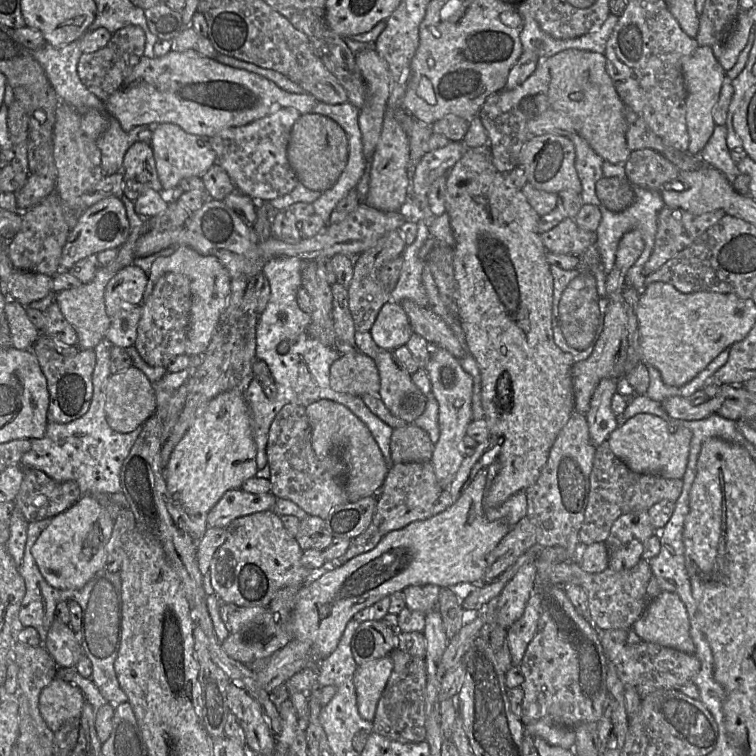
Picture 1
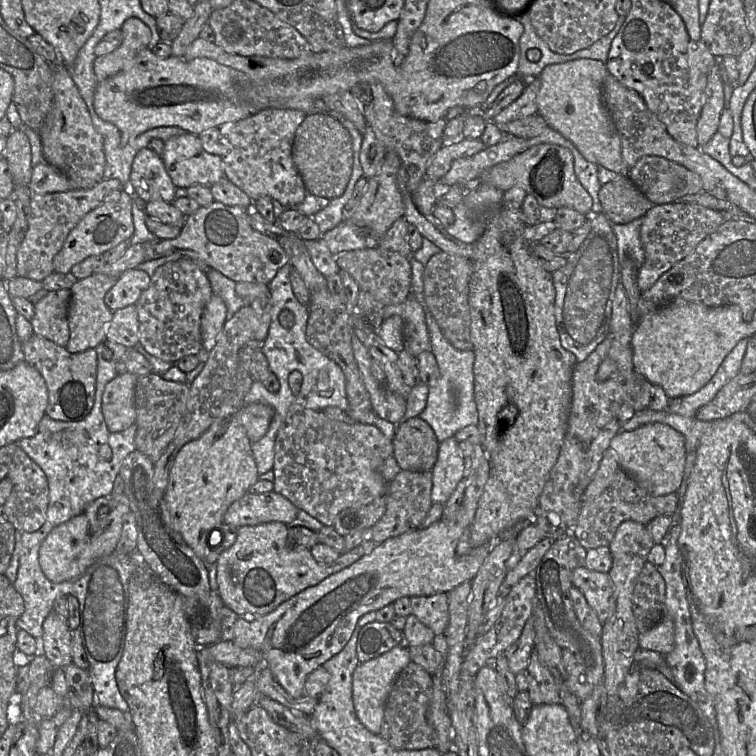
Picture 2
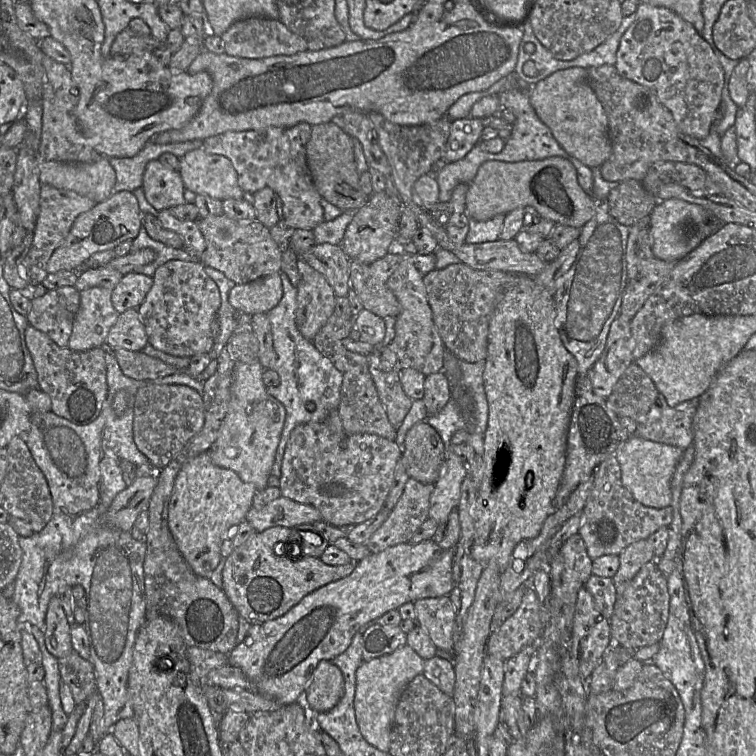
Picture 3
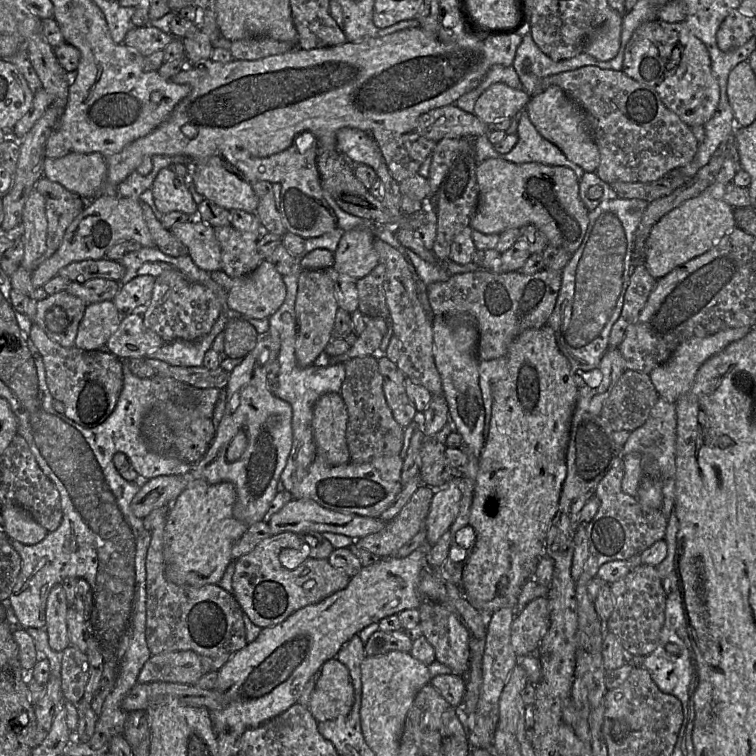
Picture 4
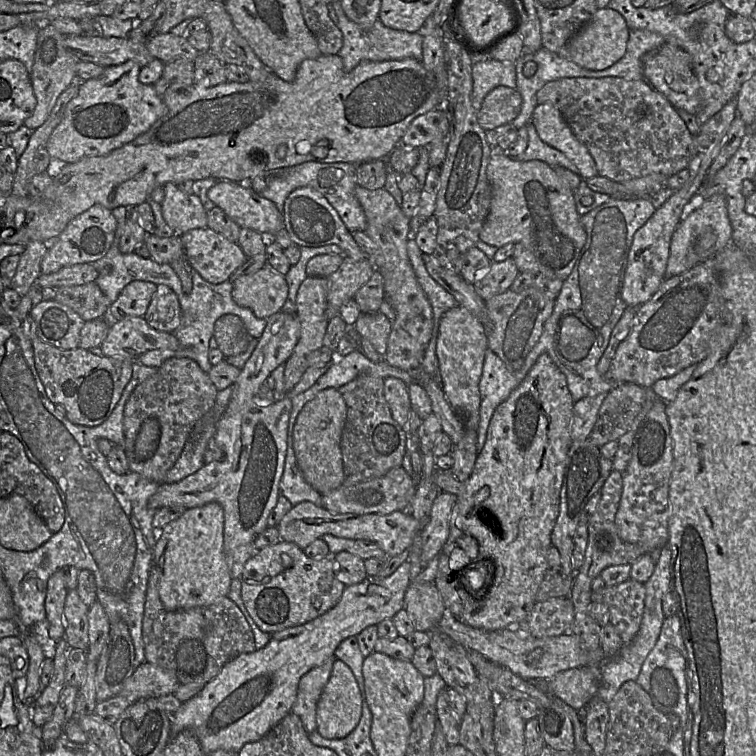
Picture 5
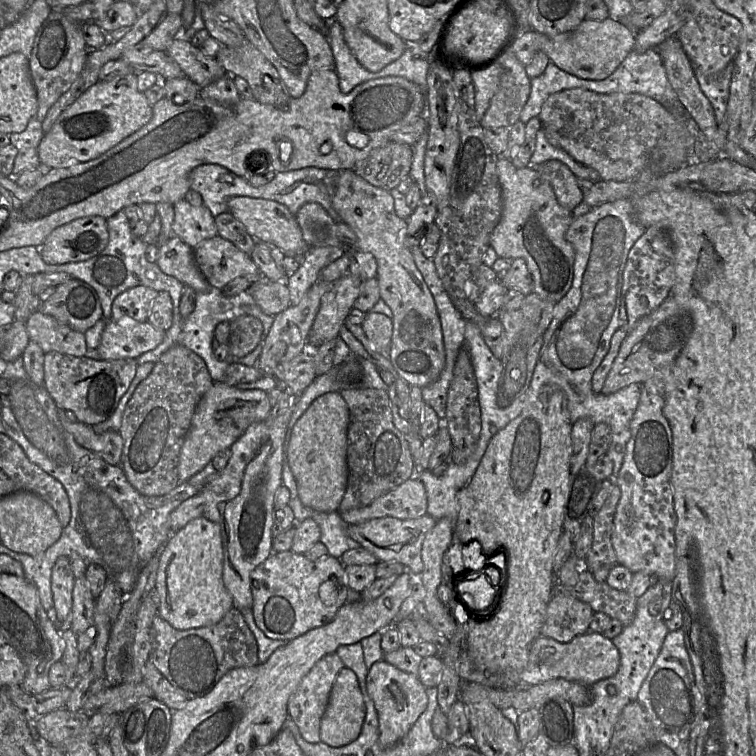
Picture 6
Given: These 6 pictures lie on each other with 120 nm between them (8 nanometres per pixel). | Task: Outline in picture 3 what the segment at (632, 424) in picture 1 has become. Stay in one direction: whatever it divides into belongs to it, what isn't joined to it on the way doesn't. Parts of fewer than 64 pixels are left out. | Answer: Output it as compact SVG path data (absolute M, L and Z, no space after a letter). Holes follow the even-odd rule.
M630 436L615 451L623 485L641 504L652 508L671 505L671 480L684 451L678 447Z

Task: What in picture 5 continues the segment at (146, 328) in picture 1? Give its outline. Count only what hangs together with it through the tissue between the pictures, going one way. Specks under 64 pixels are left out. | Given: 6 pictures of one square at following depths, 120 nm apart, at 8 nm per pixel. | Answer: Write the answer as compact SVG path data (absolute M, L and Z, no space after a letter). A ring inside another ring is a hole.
M157 285L157 291L143 316L148 325L156 330L172 333L180 326L181 316L175 292L166 285Z

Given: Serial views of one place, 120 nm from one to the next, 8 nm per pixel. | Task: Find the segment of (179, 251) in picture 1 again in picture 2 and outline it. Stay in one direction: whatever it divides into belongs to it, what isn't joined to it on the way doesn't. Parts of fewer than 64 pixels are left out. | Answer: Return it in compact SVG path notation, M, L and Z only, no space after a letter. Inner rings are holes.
M212 295L201 317L202 349L210 352L226 319L227 307L222 298Z

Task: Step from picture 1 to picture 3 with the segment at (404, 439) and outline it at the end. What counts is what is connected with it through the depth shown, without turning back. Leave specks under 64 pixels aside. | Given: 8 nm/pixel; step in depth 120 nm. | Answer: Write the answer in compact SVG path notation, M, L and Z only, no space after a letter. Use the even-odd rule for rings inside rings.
M426 420L413 425L402 445L402 460L409 477L435 484L443 472L446 449L438 432Z

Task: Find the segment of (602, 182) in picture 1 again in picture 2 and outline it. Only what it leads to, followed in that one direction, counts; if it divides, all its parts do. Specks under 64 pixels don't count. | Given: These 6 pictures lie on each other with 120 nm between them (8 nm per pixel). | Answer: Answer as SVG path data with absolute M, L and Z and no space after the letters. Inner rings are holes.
M627 175L603 184L598 193L602 212L614 224L627 224L643 217L654 204Z

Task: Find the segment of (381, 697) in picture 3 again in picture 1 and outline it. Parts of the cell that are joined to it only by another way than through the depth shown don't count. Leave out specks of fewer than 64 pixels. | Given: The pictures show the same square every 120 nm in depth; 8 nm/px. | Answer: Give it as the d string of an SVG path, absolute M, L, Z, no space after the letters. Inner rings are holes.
M390 655L358 666L353 682L356 689L357 707L360 716L373 722L377 705L393 670Z

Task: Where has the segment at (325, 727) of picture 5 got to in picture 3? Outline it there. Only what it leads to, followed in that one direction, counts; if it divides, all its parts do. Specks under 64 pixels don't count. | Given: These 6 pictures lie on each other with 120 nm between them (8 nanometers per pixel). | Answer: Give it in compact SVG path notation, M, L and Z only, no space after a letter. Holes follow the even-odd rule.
M321 660L312 673L302 700L311 714L317 714L336 706L343 693L341 670L331 660Z

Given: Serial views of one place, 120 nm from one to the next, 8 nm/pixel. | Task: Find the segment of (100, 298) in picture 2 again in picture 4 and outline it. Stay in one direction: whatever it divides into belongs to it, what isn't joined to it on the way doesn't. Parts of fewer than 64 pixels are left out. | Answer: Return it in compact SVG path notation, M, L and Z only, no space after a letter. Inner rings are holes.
M112 300L87 304L78 326L74 347L99 350L107 343L121 319Z

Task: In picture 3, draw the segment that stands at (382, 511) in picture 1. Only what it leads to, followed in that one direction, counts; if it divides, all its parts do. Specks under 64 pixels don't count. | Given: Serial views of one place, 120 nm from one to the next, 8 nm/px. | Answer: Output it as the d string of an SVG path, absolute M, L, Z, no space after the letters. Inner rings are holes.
M409 478L396 506L388 518L365 543L371 553L409 542L416 530L428 518L430 496L434 484Z

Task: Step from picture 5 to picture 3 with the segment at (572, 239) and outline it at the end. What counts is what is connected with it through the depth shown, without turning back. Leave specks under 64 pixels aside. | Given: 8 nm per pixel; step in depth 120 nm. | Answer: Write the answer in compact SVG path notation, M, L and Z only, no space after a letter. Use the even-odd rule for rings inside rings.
M550 157L543 160L519 162L504 162L490 160L484 162L478 169L474 179L469 184L466 194L465 214L477 221L487 221L498 214L506 215L518 207L532 206L540 216L554 224L582 229L594 216L596 201L579 185L577 171L573 164L563 157Z

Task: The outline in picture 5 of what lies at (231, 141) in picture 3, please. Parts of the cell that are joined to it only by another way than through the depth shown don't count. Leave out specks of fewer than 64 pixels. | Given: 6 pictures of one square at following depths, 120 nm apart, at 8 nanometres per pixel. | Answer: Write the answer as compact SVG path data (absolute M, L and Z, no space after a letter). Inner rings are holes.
M302 187L293 190L285 200L282 217L290 239L300 248L334 244L340 247L343 256L356 261L368 258L360 250L336 210L321 193L313 188Z

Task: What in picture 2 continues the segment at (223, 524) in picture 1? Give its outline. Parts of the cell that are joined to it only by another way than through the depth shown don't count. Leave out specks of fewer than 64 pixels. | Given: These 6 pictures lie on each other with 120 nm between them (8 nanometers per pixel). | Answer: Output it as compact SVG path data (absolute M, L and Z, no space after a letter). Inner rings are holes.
M270 491L246 493L234 501L224 514L224 523L234 526L256 526L269 522L292 523L299 509L284 496Z

